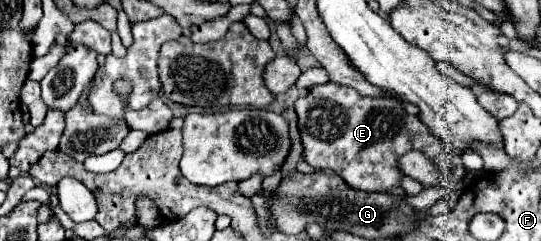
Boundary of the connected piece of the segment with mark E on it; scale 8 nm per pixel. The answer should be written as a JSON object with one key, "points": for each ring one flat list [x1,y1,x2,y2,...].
{"points":[[333,82,313,86,307,96,299,98,295,104,297,116,299,116,299,132,303,140,303,156,305,162,309,162,315,168,321,170,333,170,339,174,351,188,363,190,363,192,387,192,395,186,399,186,401,172,397,170,397,158,401,158,409,150,419,150,429,158,437,158,443,152,441,142,437,142,429,130,425,130,423,122,417,116,409,116,403,110,403,104,395,98,361,98,357,90,347,86,337,86]]}

